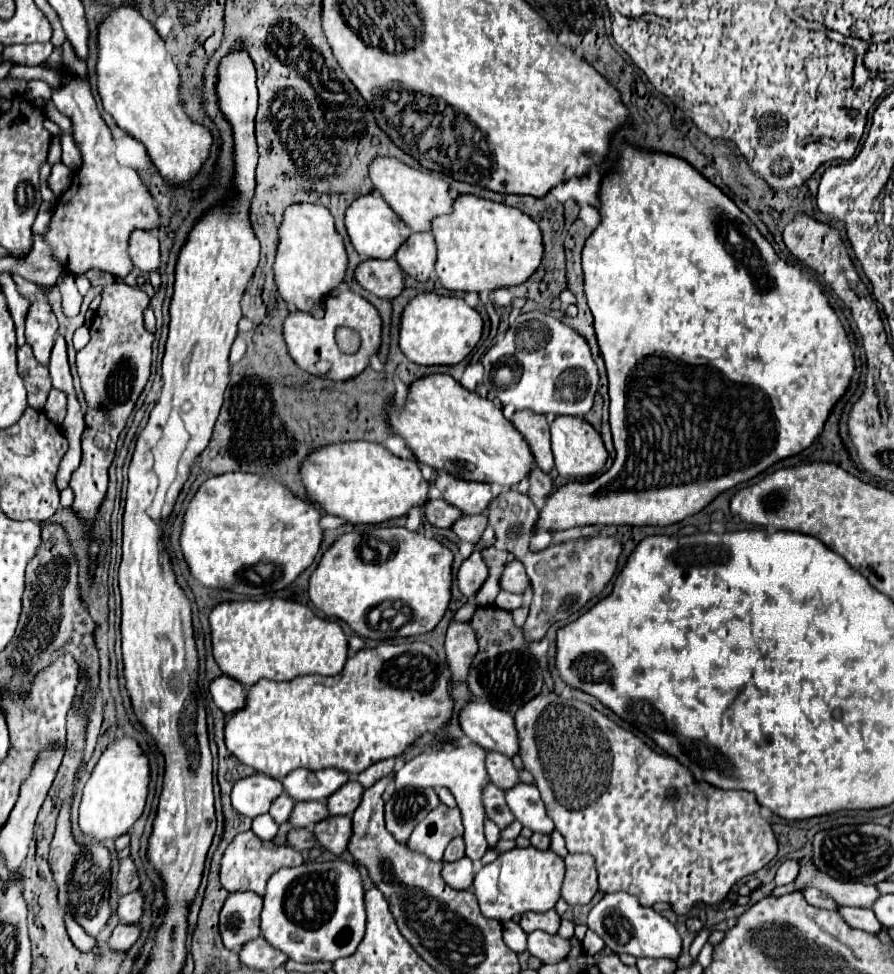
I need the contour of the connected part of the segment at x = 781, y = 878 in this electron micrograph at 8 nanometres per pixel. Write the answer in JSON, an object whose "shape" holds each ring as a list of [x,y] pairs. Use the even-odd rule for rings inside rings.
{"shape":[[[785,860],[779,870],[777,870],[777,876],[775,876],[775,884],[777,886],[785,886],[785,884],[791,884],[799,874],[799,862],[795,860]]]}

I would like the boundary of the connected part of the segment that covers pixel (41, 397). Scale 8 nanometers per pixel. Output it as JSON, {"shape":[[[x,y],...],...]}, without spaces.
{"shape":[[[23,346],[17,350],[17,362],[19,362],[19,374],[25,380],[27,388],[27,404],[31,408],[43,408],[51,390],[51,378],[47,366],[39,364],[31,352],[31,346]]]}

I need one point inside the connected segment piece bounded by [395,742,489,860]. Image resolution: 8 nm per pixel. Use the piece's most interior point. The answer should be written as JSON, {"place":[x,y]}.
{"place":[461,770]}

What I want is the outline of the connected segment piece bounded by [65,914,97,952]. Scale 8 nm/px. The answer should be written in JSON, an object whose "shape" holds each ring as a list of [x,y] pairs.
{"shape":[[[65,914],[65,928],[67,928],[67,934],[71,938],[71,942],[81,950],[81,952],[91,952],[93,948],[97,948],[97,942],[93,936],[89,936],[75,920],[73,916]]]}

